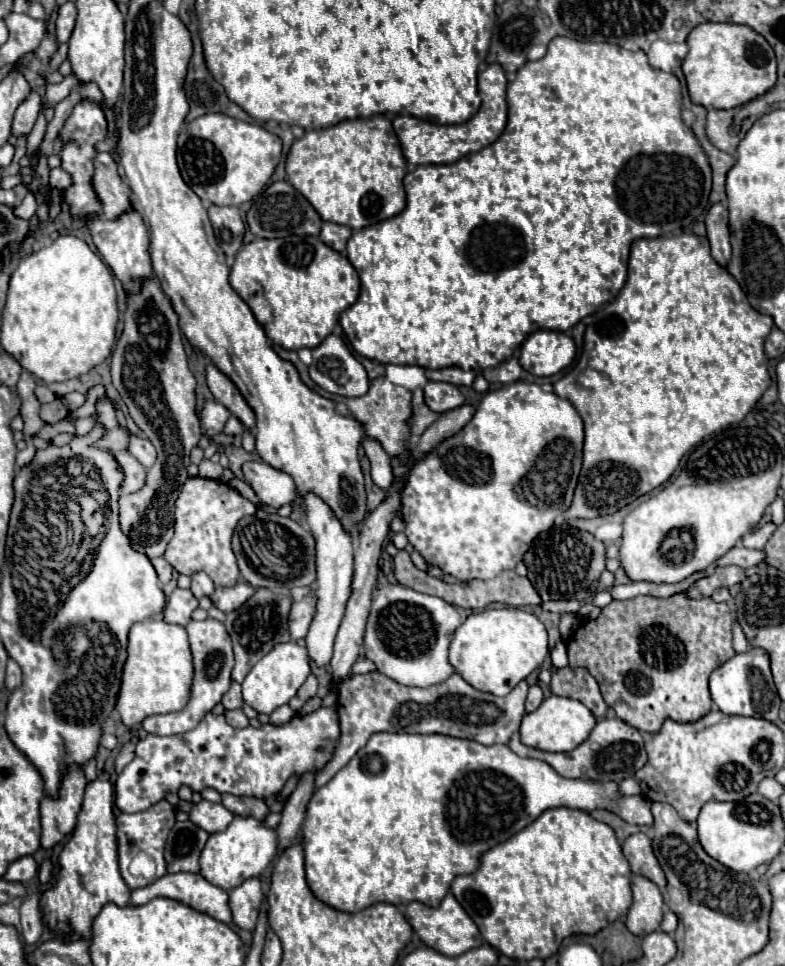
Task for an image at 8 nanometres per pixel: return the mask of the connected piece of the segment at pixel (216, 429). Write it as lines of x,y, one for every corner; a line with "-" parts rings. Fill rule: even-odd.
206,400
202,410
198,410
198,418
200,418
200,424
202,424
204,436
208,436
208,438
218,436
224,428
228,416
230,416
230,412
228,412
226,406
222,406
216,400

